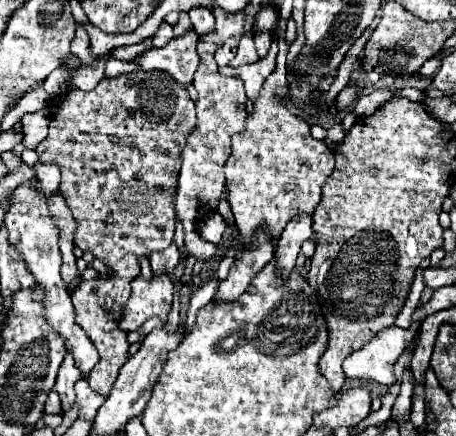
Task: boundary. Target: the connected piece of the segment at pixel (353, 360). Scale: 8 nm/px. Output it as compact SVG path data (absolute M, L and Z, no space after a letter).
M390 326L382 332L378 332L376 338L372 338L364 348L356 350L344 360L344 374L348 378L362 378L372 380L384 386L394 384L392 366L398 360L398 356L404 352L404 348L412 342L416 334L416 328L398 328Z

